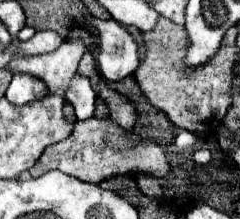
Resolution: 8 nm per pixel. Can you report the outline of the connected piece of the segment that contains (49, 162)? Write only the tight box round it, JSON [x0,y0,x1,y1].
[29,117,171,183]

